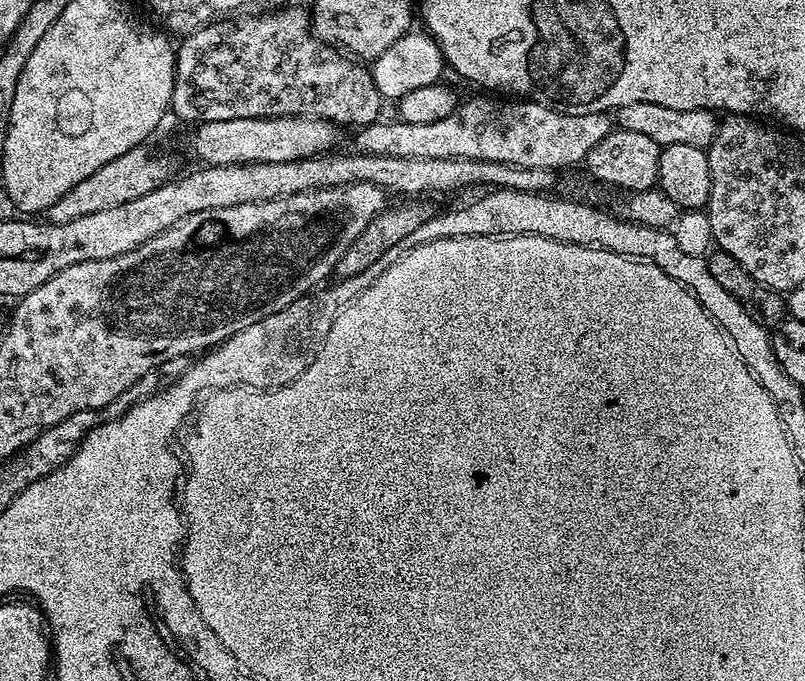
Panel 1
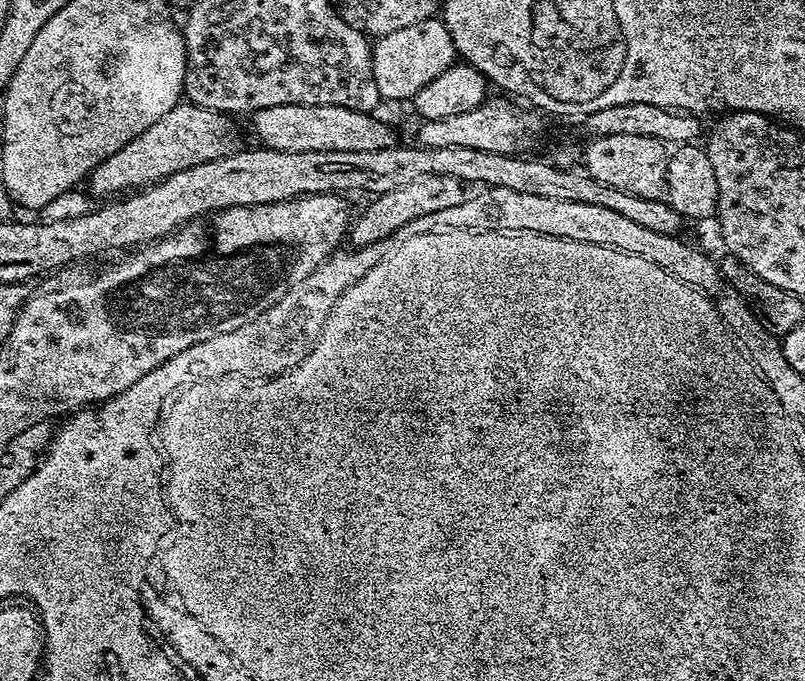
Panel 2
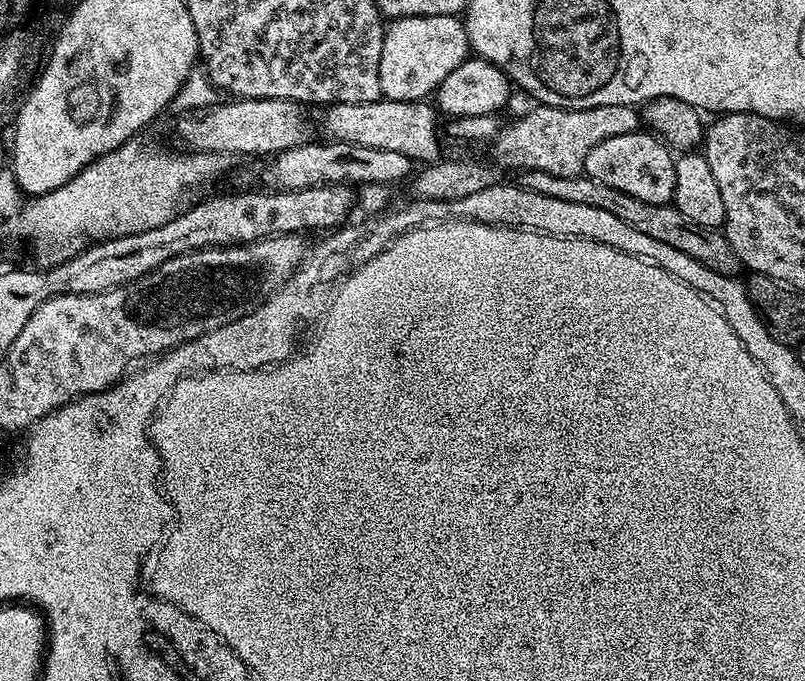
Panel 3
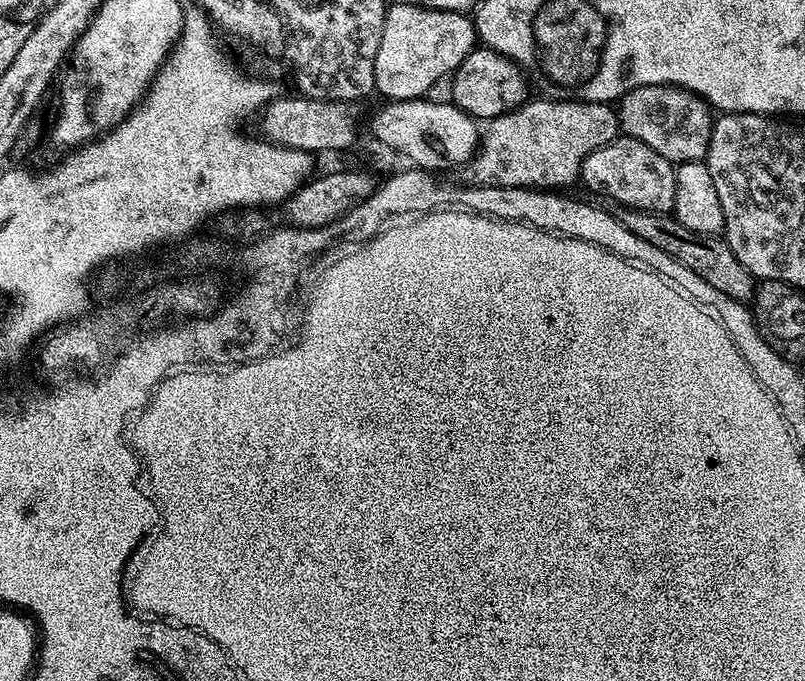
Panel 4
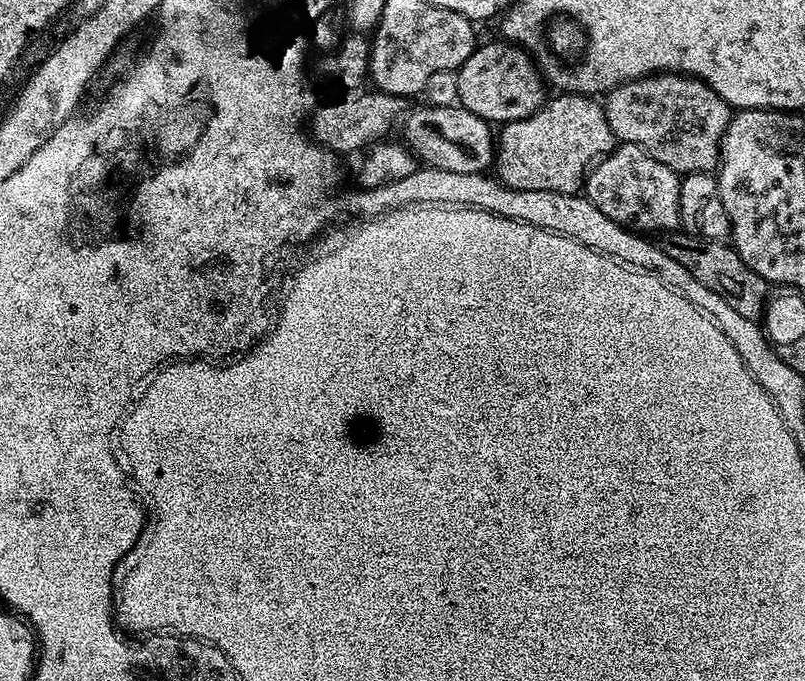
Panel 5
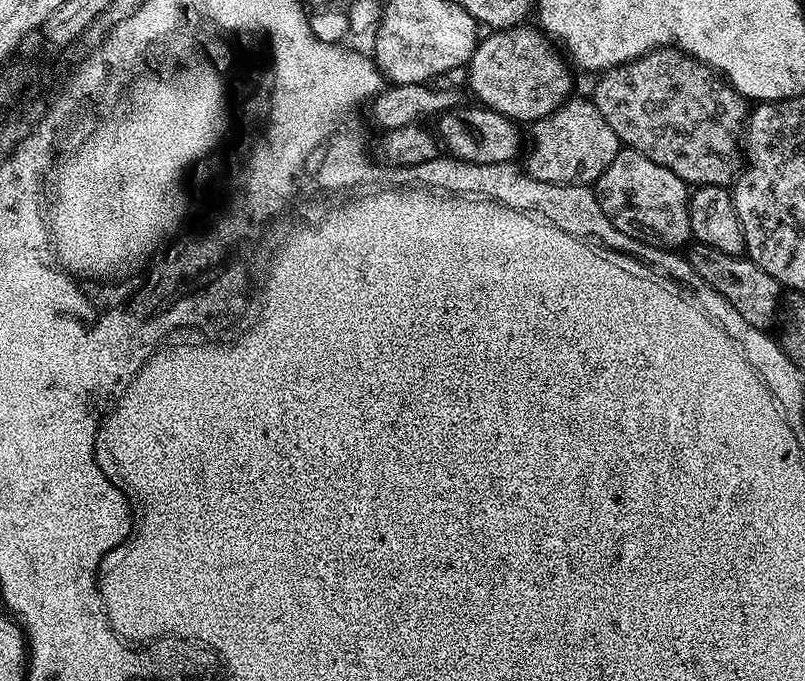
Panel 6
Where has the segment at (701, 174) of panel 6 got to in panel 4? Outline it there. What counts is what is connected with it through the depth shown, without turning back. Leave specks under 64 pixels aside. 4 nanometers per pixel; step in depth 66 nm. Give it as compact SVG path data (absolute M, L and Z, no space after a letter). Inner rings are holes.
M655 84L654 86L635 88L620 97L618 115L620 131L623 135L638 138L638 142L646 142L646 146L650 146L650 150L662 154L662 158L666 158L674 166L695 160L703 161L707 157L714 112L701 96L695 96L690 90L675 88L672 84Z

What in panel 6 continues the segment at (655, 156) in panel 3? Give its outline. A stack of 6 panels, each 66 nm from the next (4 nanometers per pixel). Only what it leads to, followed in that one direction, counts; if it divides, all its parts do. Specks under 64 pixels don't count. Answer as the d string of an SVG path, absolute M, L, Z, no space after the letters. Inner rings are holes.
M624 148L616 155L614 162L596 179L594 191L606 218L622 230L622 234L635 236L642 244L669 250L683 249L687 240L693 239L690 222L689 185L678 174L650 162L632 148Z

